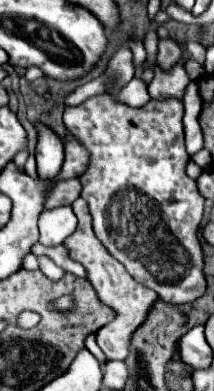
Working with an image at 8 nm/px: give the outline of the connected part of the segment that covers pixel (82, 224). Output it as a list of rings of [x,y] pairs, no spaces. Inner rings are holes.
[[[77,198],[73,202],[73,210],[79,218],[79,226],[77,226],[77,232],[73,232],[73,236],[69,236],[69,240],[65,240],[65,246],[69,248],[71,258],[77,260],[87,270],[87,280],[93,284],[99,300],[103,304],[107,304],[109,308],[113,306],[117,312],[117,320],[109,322],[105,328],[101,328],[101,332],[97,332],[97,344],[109,360],[125,360],[129,356],[129,346],[131,346],[133,334],[145,322],[149,310],[159,300],[159,296],[153,290],[139,284],[137,280],[133,280],[129,276],[129,272],[125,272],[125,268],[121,268],[121,264],[117,264],[117,260],[113,260],[109,256],[109,252],[105,250],[105,246],[95,238],[95,232],[91,228],[89,208],[83,198]]]

